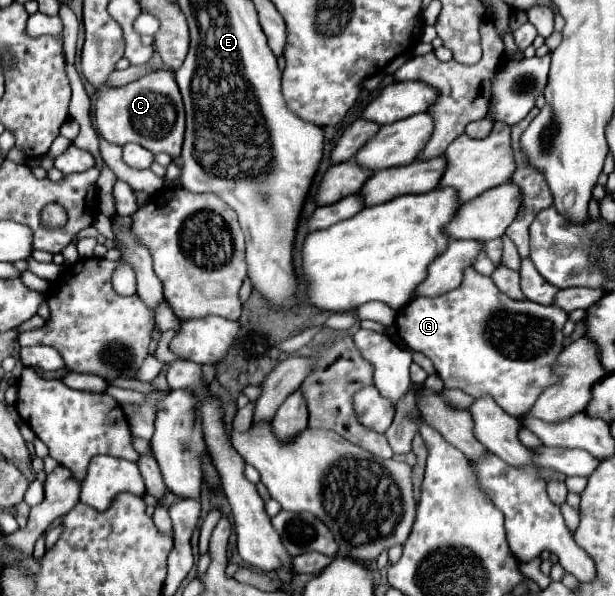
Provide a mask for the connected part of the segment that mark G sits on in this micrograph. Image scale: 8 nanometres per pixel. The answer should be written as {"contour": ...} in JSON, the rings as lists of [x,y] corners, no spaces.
{"contour":[[[467,268],[459,288],[435,298],[419,296],[411,300],[399,310],[395,326],[399,338],[405,342],[407,348],[425,354],[433,362],[435,372],[445,382],[445,388],[459,388],[473,398],[487,392],[507,414],[521,418],[531,410],[531,406],[545,388],[559,382],[559,376],[553,372],[553,364],[563,352],[565,322],[565,310],[557,306],[535,304],[531,300],[513,300],[499,292],[497,286],[489,280],[489,276]]]}

